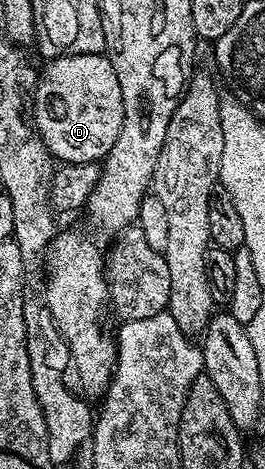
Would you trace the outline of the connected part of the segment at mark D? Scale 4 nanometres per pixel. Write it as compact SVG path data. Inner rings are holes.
M65 53L56 56L48 67L39 71L32 94L32 123L36 133L53 159L67 164L97 163L108 154L122 128L125 106L122 104L122 88L114 72L112 62L104 54Z

